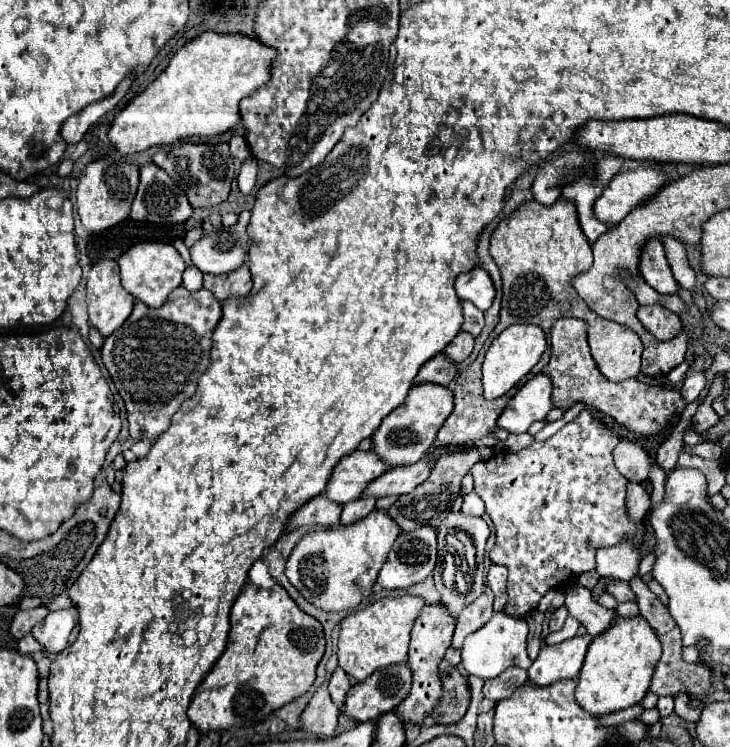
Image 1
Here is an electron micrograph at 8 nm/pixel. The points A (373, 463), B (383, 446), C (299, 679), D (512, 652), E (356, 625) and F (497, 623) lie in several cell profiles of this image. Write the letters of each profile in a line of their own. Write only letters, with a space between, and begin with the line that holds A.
A
B
C
D F
E

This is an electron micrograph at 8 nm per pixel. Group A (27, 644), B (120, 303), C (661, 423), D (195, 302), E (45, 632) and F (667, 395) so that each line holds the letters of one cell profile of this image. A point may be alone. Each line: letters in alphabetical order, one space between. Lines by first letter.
A
B
C F
D
E

